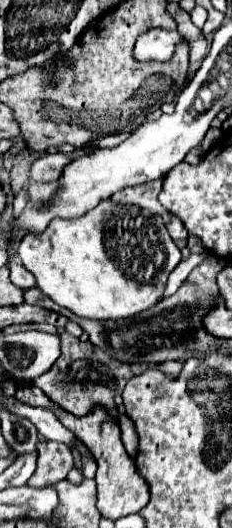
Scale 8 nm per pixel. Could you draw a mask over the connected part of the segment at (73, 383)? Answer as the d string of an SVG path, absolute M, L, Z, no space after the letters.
M70 336L70 360L56 360L54 366L44 374L38 377L33 383L40 388L50 400L54 400L58 406L62 406L66 412L82 418L86 414L90 414L90 410L94 406L104 408L106 412L114 414L114 418L118 420L121 438L124 448L129 457L134 458L138 448L138 435L136 433L133 422L125 414L119 414L114 402L116 394L122 394L122 388L126 386L126 382L140 374L146 368L156 368L160 372L164 372L166 376L178 376L178 372L182 372L182 362L162 362L162 364L146 364L146 366L138 366L138 364L124 364L114 360L112 356L106 356L106 352L102 352L96 346L86 346L82 344L82 348L78 348L78 344L74 344L74 336Z

